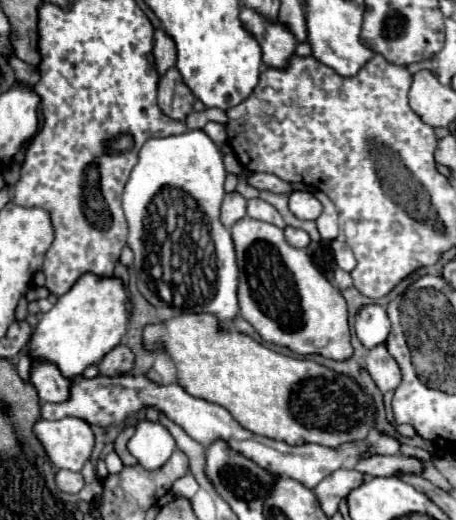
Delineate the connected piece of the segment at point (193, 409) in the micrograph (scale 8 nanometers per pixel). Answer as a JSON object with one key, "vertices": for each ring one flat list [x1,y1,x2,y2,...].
{"vertices":[[123,373,123,375,115,375,115,377,97,375,93,379,77,375,71,379,69,399,63,403,41,403,41,417,43,419,63,419,63,417,71,415,71,417,79,417,79,419,87,421,89,425,99,425,99,427,117,425,117,427,121,427,127,419,131,419,133,415,137,415,139,411,143,411,147,407,153,407,159,413,167,415,171,421,175,421,179,427,183,427,187,431,187,435,191,435,203,447,209,447,217,439,223,439,233,451,255,461,261,469,275,473,275,475,297,479,299,483,303,483,309,489,317,487,319,481,323,481,327,475,337,471,345,457,359,455,361,451,367,449,367,441,347,443,347,447,341,447,339,451,331,451,329,447,321,447,315,443,305,443,305,445,293,447,293,445,287,445,287,443,281,443,281,441,275,441,269,437,261,437,261,435,247,431,245,427,241,427,231,417,231,413,227,409,223,409,215,403,207,403,203,399,191,397,181,385,161,385,157,381,151,381,147,375,131,375,131,373]]}

